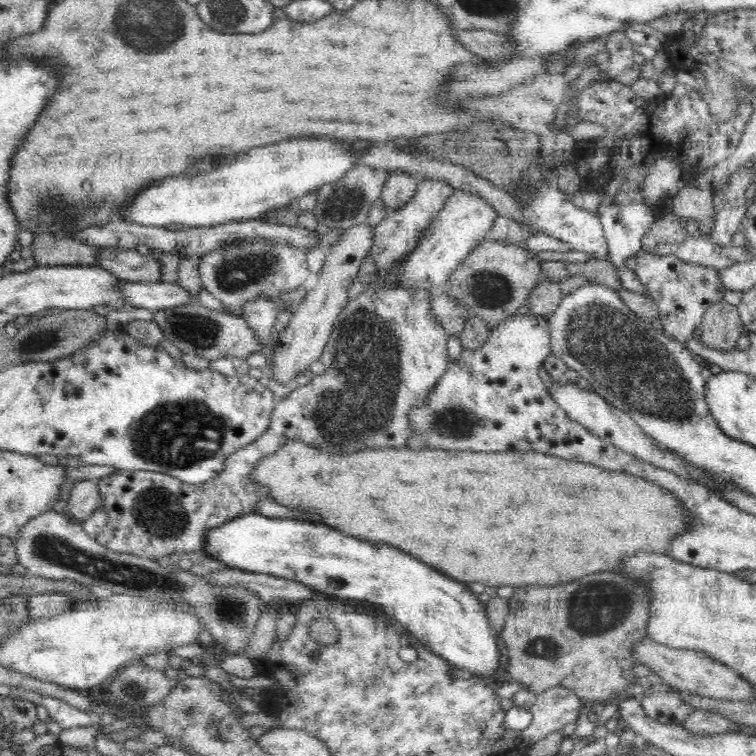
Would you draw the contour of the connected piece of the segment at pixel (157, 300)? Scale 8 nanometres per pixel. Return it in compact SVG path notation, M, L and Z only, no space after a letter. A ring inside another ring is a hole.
M122 280L122 293L129 308L145 308L154 312L166 308L198 303L199 298L191 296L176 282L130 282Z

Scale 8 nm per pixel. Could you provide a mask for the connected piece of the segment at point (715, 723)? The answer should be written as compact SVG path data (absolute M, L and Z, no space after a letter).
M692 710L682 725L686 732L690 732L694 736L714 736L714 734L724 734L728 730L735 730L740 724L724 718L717 712Z

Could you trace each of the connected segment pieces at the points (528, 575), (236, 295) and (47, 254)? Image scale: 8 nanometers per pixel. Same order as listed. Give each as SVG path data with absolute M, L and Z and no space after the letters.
M300 439L289 440L276 454L264 456L256 463L255 469L251 472L251 478L259 486L267 488L269 496L274 502L302 510L308 514L318 516L318 522L324 526L330 526L334 530L340 530L348 536L354 536L364 542L372 544L388 544L394 546L414 558L432 566L434 570L446 574L458 582L470 583L480 582L485 586L524 586L538 585L556 586L562 582L572 582L576 578L582 578L586 574L594 572L606 572L614 570L620 564L620 554L624 552L634 552L638 550L636 546L644 548L644 552L658 552L666 554L670 548L670 540L681 535L685 528L691 523L689 512L683 508L683 504L669 492L660 488L657 484L652 484L647 480L640 480L637 476L628 474L614 474L614 472L604 472L592 464L576 464L576 462L566 462L556 456L548 456L534 451L516 453L514 451L500 452L500 454L474 454L474 452L446 452L446 450L422 450L415 448L380 448L380 450L362 450L354 452L348 456L337 456L323 452L317 446L307 446Z
M242 239L228 243L200 257L198 272L202 286L228 309L239 309L263 296L276 301L280 294L304 284L310 274L304 250L288 243Z
M34 234L33 242L30 244L33 256L37 262L37 266L97 266L98 265L98 249L96 247L82 243L70 237L62 237L61 239L53 234Z

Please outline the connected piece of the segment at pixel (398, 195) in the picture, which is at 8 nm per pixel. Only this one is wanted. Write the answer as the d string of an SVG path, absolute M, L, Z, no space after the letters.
M389 172L380 199L392 210L402 208L415 195L419 181L406 172Z

